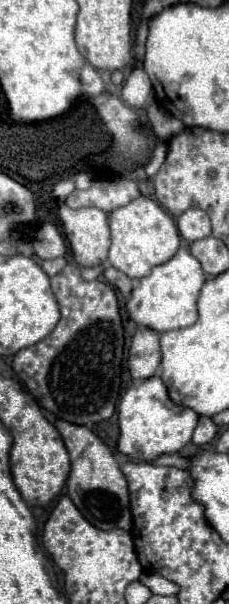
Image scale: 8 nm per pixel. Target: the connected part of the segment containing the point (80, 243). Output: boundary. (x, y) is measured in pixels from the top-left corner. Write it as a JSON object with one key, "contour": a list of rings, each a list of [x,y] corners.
{"contour":[[[59,205],[59,219],[77,265],[97,267],[107,261],[109,223],[105,211],[97,207],[69,209]]]}

